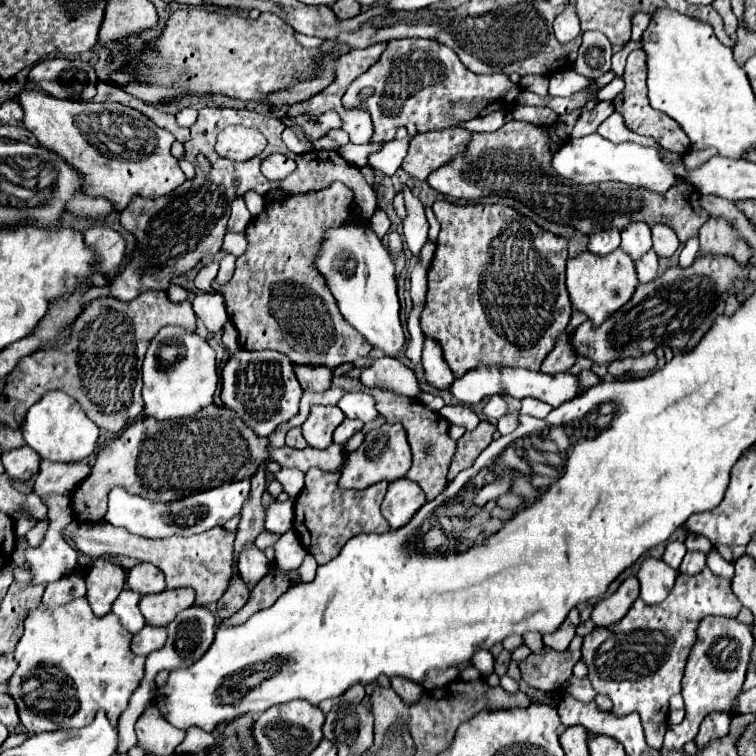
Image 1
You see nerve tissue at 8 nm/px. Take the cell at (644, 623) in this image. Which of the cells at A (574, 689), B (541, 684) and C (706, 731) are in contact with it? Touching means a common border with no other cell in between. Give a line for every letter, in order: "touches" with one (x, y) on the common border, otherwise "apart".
A: touches (591, 685)
B: touches (580, 648)
C: apart

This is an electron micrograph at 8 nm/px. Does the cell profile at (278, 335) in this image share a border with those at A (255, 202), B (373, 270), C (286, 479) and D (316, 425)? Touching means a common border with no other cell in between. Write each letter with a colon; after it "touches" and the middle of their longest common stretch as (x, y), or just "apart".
A: touches (261, 211)
B: touches (330, 291)
C: apart
D: apart

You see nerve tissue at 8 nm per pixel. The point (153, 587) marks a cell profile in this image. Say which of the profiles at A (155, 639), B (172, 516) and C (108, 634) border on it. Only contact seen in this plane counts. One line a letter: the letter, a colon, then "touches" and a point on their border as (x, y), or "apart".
A: apart
B: apart
C: apart

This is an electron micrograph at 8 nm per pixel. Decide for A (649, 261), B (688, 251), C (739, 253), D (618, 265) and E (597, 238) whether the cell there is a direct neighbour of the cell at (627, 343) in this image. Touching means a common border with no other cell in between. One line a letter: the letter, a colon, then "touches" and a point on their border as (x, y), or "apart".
A: touches (650, 280)
B: touches (689, 265)
C: touches (726, 255)
D: touches (615, 311)
E: apart

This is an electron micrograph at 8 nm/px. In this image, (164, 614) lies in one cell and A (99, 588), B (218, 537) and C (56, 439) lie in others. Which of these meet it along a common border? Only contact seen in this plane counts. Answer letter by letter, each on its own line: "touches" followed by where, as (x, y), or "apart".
A: apart
B: touches (185, 587)
C: apart

